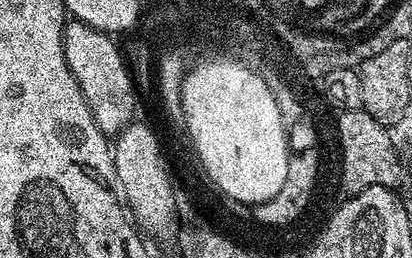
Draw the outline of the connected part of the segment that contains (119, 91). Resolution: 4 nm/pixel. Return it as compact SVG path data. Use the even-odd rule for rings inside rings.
M72 20L64 28L66 64L70 68L74 80L78 80L86 104L89 108L94 108L92 115L98 128L100 130L106 128L106 136L120 134L137 117L136 83L132 81L132 73L128 71L124 51L119 45L116 47L116 42L115 37L103 34L101 30L95 30L84 22ZM112 72L120 72L120 80L116 80L116 84L100 86L102 82L106 82L106 80L102 80L102 74L108 74L108 82L110 82Z

